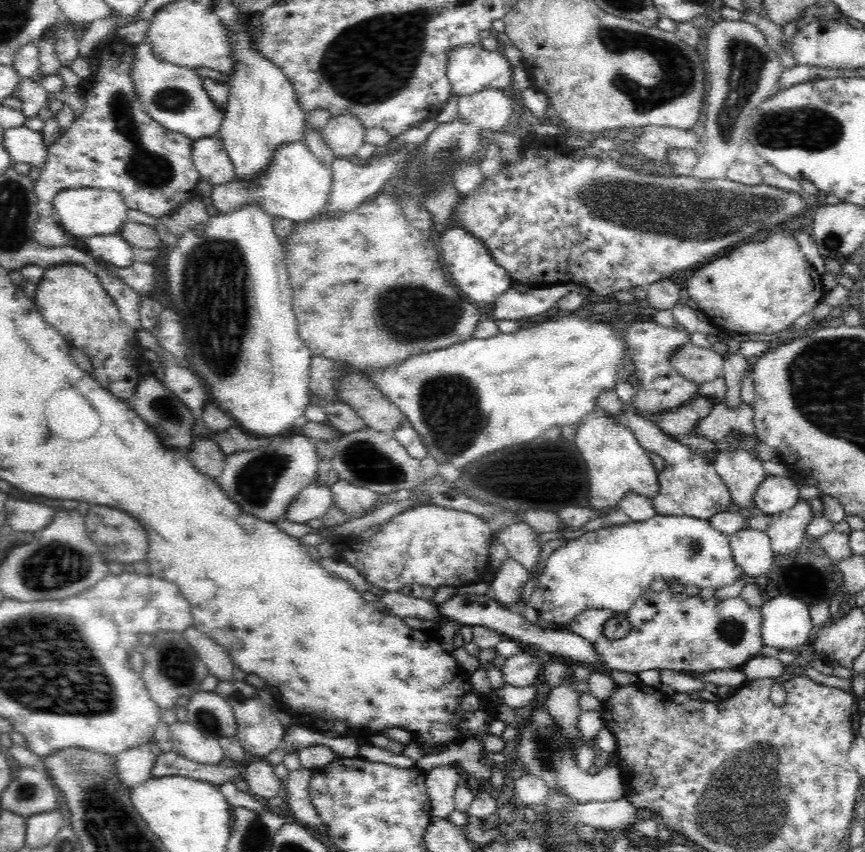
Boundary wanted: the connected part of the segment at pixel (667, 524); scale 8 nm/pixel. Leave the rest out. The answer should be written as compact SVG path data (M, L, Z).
M656 515L642 522L629 522L611 525L593 531L580 532L573 539L566 539L566 544L551 552L544 562L544 570L539 574L536 588L543 592L543 605L539 610L541 620L566 626L574 616L586 610L602 609L613 612L626 612L644 594L650 591L654 580L676 582L684 586L697 586L699 590L716 590L738 582L745 572L736 564L730 546L730 534L714 528L708 519L691 516Z

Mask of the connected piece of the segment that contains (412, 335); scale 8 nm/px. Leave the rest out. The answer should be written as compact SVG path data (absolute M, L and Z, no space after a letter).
M380 193L368 202L362 202L352 212L342 212L342 214L330 214L326 218L321 215L314 216L306 220L306 224L297 225L295 232L290 234L288 244L284 248L285 264L289 274L289 281L294 293L292 304L296 319L298 319L298 333L300 338L306 343L313 356L322 356L334 360L334 362L343 362L350 364L358 371L378 371L391 367L398 367L406 360L415 355L438 351L442 348L448 348L451 344L461 343L462 341L473 338L473 332L476 330L480 320L480 310L472 303L462 302L458 292L450 285L448 278L440 261L440 254L436 251L436 245L432 242L429 232L416 229L408 223L404 211L397 200L397 194Z

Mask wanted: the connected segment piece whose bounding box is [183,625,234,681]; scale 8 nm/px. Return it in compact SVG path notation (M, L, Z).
M190 625L183 633L184 639L190 647L198 653L202 662L206 664L210 674L216 676L220 681L232 680L232 668L234 668L232 657L228 651L213 642L206 634L200 632L196 627Z

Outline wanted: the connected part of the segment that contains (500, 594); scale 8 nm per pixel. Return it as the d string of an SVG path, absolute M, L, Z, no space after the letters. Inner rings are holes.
M508 556L491 582L490 590L493 597L502 606L513 610L521 601L522 590L528 582L529 575L530 572L521 562L516 562Z

